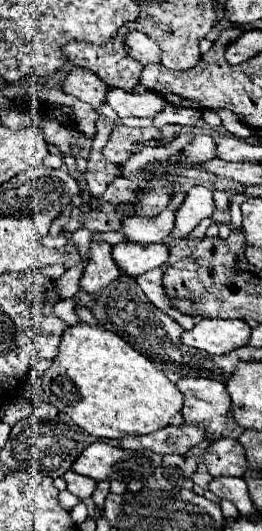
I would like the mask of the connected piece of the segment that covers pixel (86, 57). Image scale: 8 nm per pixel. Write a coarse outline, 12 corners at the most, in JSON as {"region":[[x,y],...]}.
{"region":[[118,34],[104,46],[70,42],[74,66],[92,70],[106,86],[132,92],[142,64]]}

